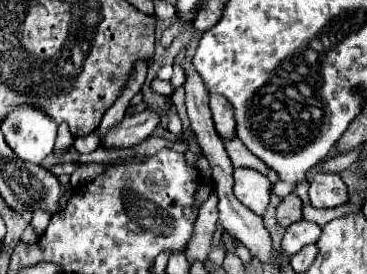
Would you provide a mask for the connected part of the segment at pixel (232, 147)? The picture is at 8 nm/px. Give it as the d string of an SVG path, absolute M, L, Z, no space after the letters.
M232 139L232 141L226 141L226 149L228 149L228 155L230 155L230 161L234 163L234 167L252 167L256 171L260 171L262 175L266 175L272 183L278 181L278 175L276 171L272 171L264 161L260 161L256 155L252 155L246 145L240 141L240 139Z

